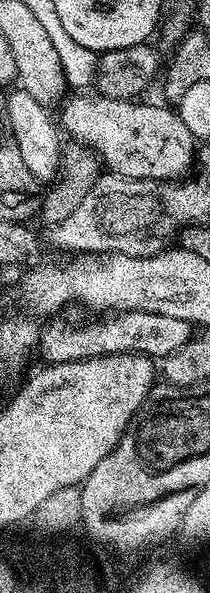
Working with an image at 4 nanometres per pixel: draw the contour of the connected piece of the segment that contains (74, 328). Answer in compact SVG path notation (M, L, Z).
M124 310L103 316L100 322L87 322L82 326L71 318L55 316L50 319L48 326L42 327L39 335L37 354L44 359L44 363L76 362L82 358L99 358L106 354L145 354L152 360L162 360L169 356L169 352L177 352L181 344L185 344L193 336L192 323L185 320L177 320L177 316L161 316L161 312L141 312L140 310Z

